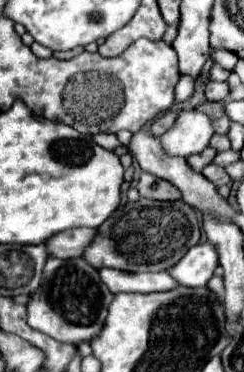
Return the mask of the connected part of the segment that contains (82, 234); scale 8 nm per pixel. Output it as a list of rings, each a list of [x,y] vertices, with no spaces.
[[[89,227],[57,233],[49,239],[49,255],[61,257],[61,259],[81,257],[87,245],[93,241],[93,237],[95,237],[95,229],[89,229]]]

